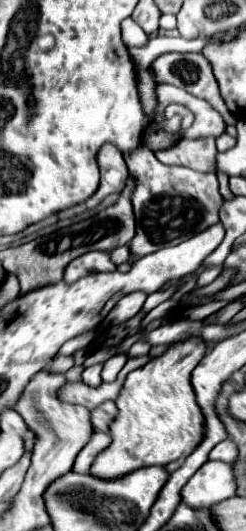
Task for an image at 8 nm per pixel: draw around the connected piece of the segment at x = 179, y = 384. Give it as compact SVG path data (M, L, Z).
M189 336L171 344L161 356L151 358L145 366L127 374L117 398L119 414L109 428L113 442L95 460L91 474L117 478L141 466L165 466L173 460L185 458L187 452L193 452L193 448L201 442L203 416L191 388L191 372L207 352L203 338Z

